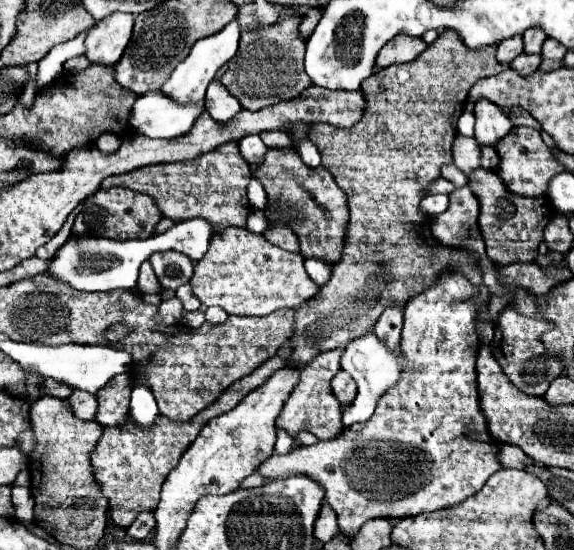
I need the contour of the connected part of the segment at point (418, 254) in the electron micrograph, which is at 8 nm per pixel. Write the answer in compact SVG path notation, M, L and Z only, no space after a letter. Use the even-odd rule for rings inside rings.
M451 29L439 33L439 37L427 45L427 49L409 63L399 63L373 73L363 81L361 93L365 97L365 111L359 123L349 129L335 129L325 123L311 125L309 139L321 153L321 163L335 177L337 185L349 197L349 227L343 259L333 265L331 279L319 289L319 293L307 299L295 309L295 325L289 337L291 355L285 359L287 365L303 367L319 353L337 349L353 337L367 333L377 323L379 315L389 305L405 307L405 301L425 289L437 269L465 269L475 285L481 285L481 265L475 253L455 249L439 243L431 235L431 217L421 211L421 201L427 195L429 185L441 177L441 167L451 163L451 143L457 135L457 119L463 113L469 89L483 77L497 75L509 65L495 61L495 49L465 49L459 35Z

